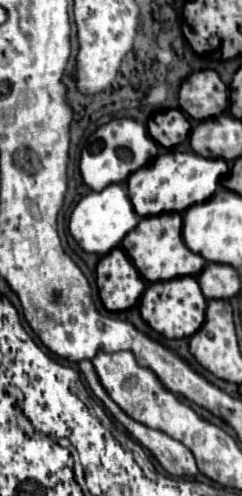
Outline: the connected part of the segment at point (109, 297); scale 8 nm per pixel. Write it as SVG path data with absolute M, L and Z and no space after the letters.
M119 247L107 253L97 265L99 297L109 311L131 309L145 291L145 281Z

